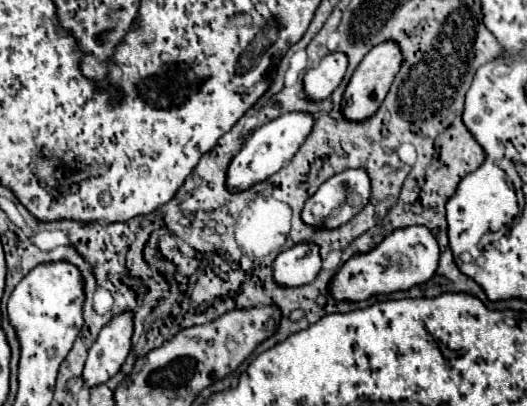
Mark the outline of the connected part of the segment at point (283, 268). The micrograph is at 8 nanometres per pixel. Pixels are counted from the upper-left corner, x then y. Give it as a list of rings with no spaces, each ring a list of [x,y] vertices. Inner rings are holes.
[[[301,242],[283,250],[275,264],[275,278],[281,286],[311,284],[321,270],[319,246],[313,242]]]

